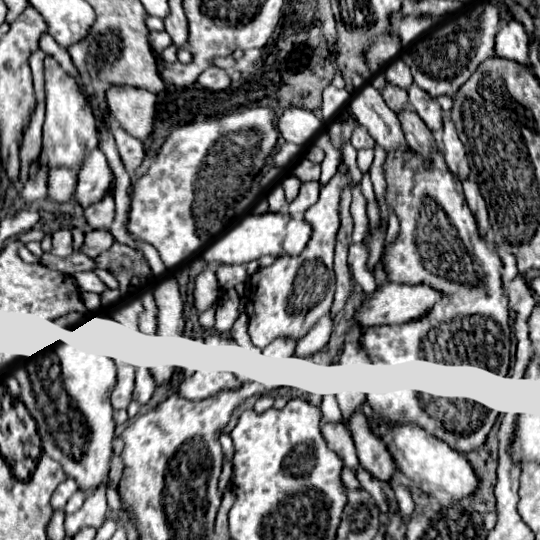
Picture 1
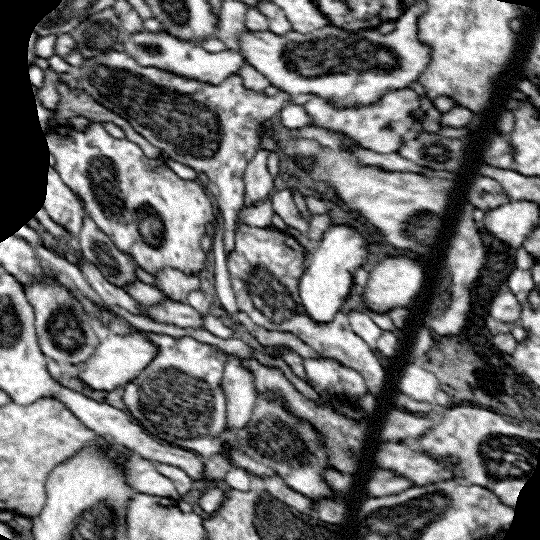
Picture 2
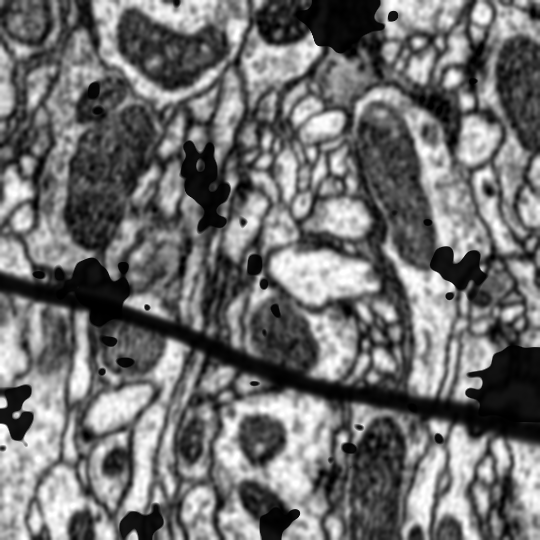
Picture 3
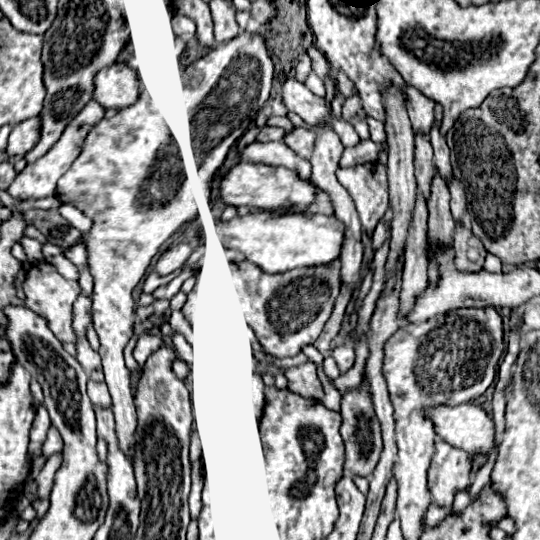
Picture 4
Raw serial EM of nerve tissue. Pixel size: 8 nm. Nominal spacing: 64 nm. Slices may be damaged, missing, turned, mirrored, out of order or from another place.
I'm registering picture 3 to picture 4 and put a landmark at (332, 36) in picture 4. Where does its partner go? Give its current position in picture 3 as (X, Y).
(292, 62)

